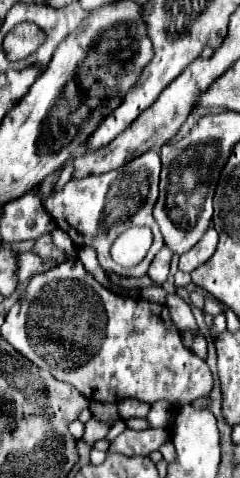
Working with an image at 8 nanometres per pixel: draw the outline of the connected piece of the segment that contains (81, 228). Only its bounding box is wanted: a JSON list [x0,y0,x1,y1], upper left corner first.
[39,151,163,277]

